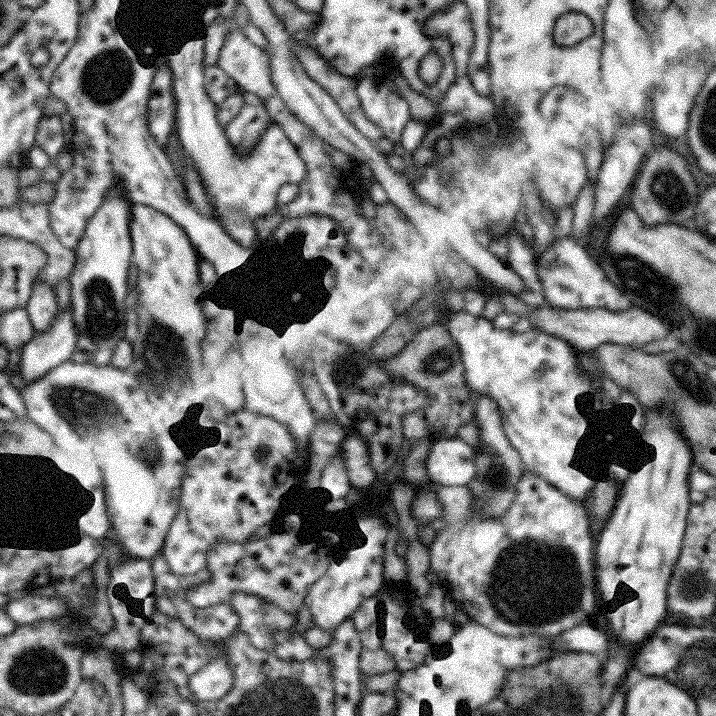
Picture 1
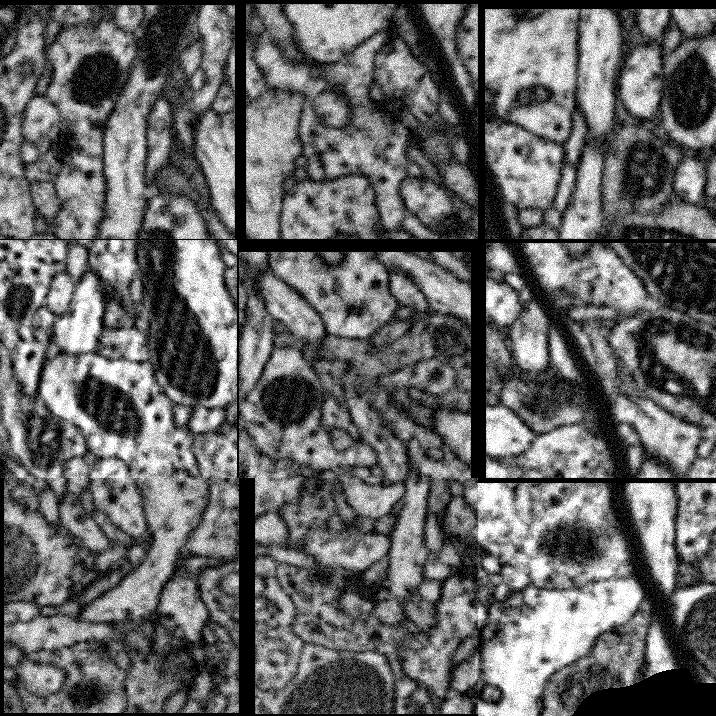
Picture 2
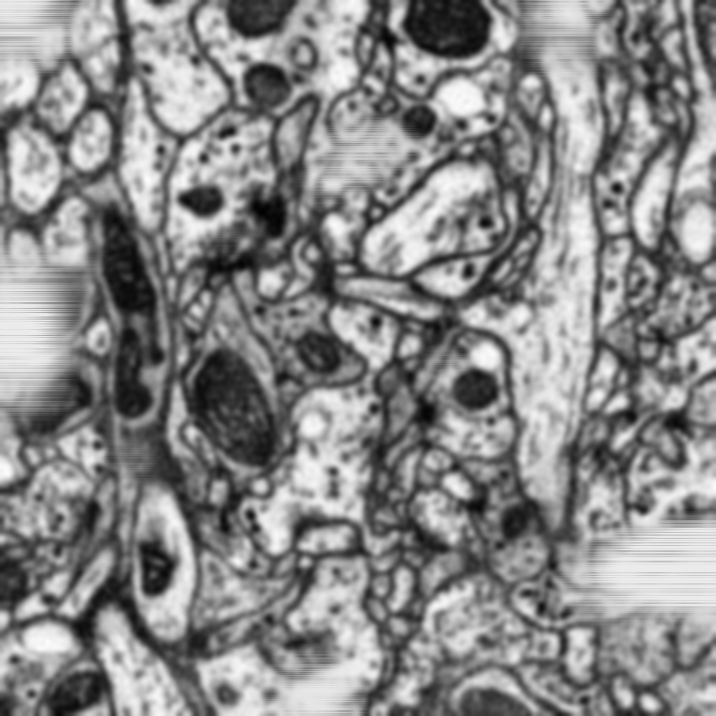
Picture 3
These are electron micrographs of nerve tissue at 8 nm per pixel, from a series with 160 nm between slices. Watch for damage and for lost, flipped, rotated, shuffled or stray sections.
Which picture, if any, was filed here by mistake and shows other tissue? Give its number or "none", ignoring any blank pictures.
none

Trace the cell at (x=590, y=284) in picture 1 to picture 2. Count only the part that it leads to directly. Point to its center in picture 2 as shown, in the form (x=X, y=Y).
(x=599, y=276)

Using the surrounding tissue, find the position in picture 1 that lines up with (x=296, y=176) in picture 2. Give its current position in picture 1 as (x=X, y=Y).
(x=276, y=196)

